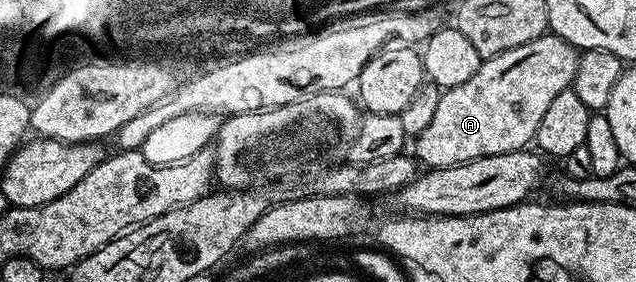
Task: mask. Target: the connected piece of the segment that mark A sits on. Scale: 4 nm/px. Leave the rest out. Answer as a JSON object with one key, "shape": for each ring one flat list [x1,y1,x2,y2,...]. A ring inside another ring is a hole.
{"shape":[[553,33,542,35,536,41,528,41,528,45,520,45,516,49,508,49,491,59,483,59,480,69,476,69,476,73,472,77,468,77,468,81,464,81,464,85,447,87,442,91,440,105,436,105,436,114,432,117,431,124,428,125,428,129,424,129,424,133,420,133,413,140,414,148,412,148,412,154,414,158,418,160,423,168,433,169,435,167,451,167,461,163,471,163,480,157,492,157,500,153,512,153,513,151,529,148,535,142,538,130,540,129,540,120,544,118,548,105,552,105,552,101,555,100,558,93,567,90,573,84,579,62,580,55,576,48,570,43,565,43,561,37]]}

